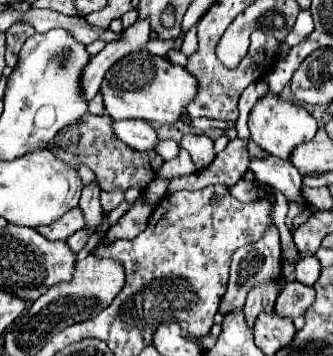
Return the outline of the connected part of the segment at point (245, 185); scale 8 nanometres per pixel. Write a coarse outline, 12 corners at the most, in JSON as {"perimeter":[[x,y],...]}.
{"perimeter":[[245,181],[229,187],[241,203],[265,199],[269,195],[263,185]]}

